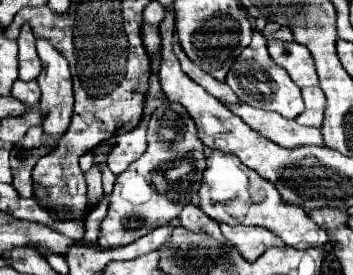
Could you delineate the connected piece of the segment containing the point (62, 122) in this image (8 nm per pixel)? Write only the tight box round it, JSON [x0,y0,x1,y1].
[36,38,74,136]

